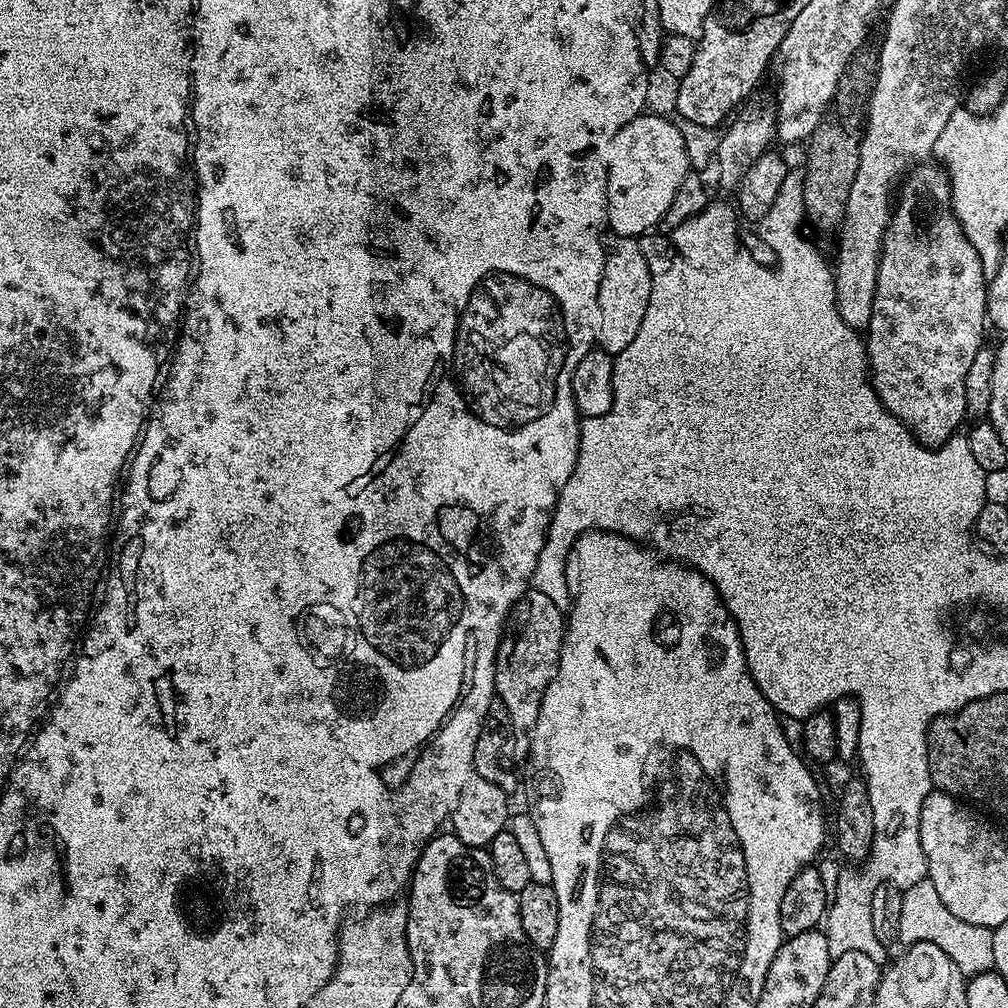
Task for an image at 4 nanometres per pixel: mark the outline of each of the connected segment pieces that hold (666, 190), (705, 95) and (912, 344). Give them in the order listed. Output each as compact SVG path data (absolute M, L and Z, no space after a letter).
M635 116L618 134L608 148L608 228L617 236L635 236L653 231L662 214L670 210L682 178L690 174L688 151L680 124L671 124L664 116Z
M778 11L758 17L741 30L732 30L721 24L719 15L712 13L703 23L703 32L695 41L695 52L690 69L677 83L676 108L683 121L689 124L706 126L707 128L719 127L719 124L728 114L729 116L742 104L759 84L771 58L779 53L781 42L790 30L790 23L780 18Z
M924 162L921 168L913 167L907 173L906 179L899 185L898 195L894 200L892 216L888 220L888 228L884 231L884 242L880 246L880 261L878 262L878 278L874 290L874 302L872 303L872 317L866 329L866 351L868 354L868 366L871 369L870 383L878 394L882 406L894 418L898 418L912 432L913 436L921 444L939 446L945 444L949 437L957 435L959 426L968 416L966 406L966 374L974 363L974 357L978 350L985 347L984 328L988 319L986 310L986 298L988 297L988 280L983 272L982 262L975 252L974 246L968 241L963 232L963 226L952 208L952 185L950 177L943 167L932 162Z

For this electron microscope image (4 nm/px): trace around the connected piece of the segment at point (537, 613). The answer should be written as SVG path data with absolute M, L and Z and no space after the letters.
M535 590L524 592L522 598L518 598L510 610L508 621L504 623L504 635L500 637L496 651L495 699L508 715L511 730L513 728L517 732L510 747L513 757L524 758L528 755L528 741L538 722L538 710L542 710L546 686L550 686L558 670L565 627L566 616L561 608L554 606L546 594Z

